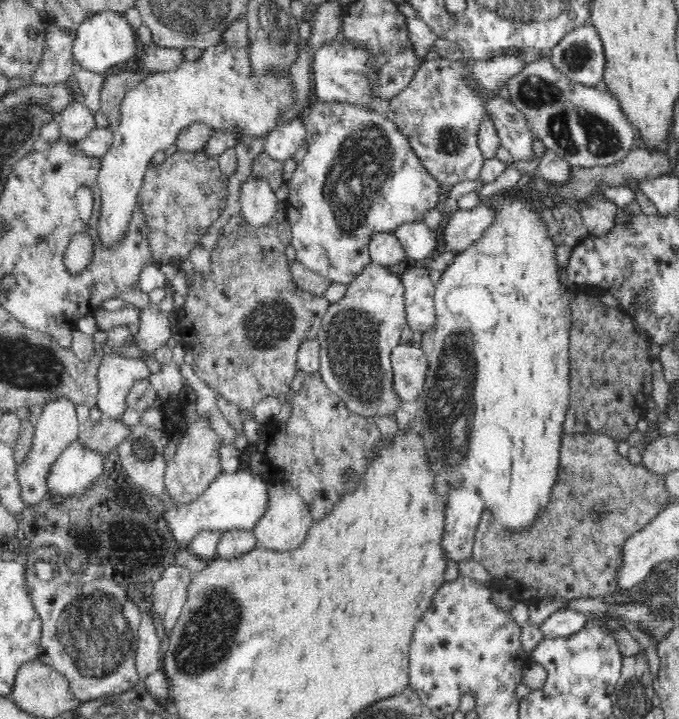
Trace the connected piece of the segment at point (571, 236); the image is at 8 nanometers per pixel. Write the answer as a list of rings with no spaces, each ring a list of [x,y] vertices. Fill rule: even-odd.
[[[566,203],[556,205],[555,210],[542,212],[541,217],[546,223],[552,240],[558,245],[573,248],[590,236],[578,209]]]

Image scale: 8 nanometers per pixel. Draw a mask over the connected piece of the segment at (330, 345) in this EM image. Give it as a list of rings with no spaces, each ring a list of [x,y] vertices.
[[[374,262],[366,264],[363,267],[363,270],[357,275],[357,278],[350,282],[347,286],[347,292],[344,294],[344,297],[335,304],[330,304],[329,308],[323,314],[322,317],[322,329],[317,333],[317,342],[320,344],[320,376],[324,381],[324,384],[346,404],[346,407],[350,411],[354,412],[356,415],[375,417],[377,415],[387,416],[394,415],[399,410],[400,407],[405,404],[401,399],[394,393],[392,389],[392,365],[390,362],[390,352],[394,346],[398,346],[401,340],[401,331],[403,327],[407,324],[406,311],[405,311],[405,292],[406,288],[404,287],[404,281],[402,281],[402,275],[398,276],[396,272],[393,272],[393,269],[390,270],[390,267],[384,265],[378,265]]]

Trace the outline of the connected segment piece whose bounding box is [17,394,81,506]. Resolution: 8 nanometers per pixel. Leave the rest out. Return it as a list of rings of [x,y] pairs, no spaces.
[[[62,394],[62,397],[56,397],[42,407],[42,413],[35,420],[34,434],[32,436],[32,448],[26,455],[24,462],[17,468],[18,482],[21,486],[22,498],[32,506],[38,504],[46,494],[49,494],[48,485],[46,485],[46,476],[52,466],[52,462],[58,458],[58,455],[71,442],[76,441],[81,428],[78,424],[76,406],[71,398]]]

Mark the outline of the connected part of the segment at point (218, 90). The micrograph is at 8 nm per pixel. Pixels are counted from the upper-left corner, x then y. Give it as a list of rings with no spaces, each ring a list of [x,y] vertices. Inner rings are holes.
[[[223,43],[203,49],[196,62],[183,62],[170,71],[146,73],[145,77],[132,88],[125,90],[120,102],[120,125],[113,130],[113,141],[108,152],[101,158],[98,186],[101,192],[101,213],[99,218],[99,237],[103,244],[114,244],[122,240],[126,224],[132,216],[134,204],[139,198],[144,173],[158,150],[165,150],[174,144],[178,133],[194,123],[208,125],[216,133],[240,133],[242,137],[264,137],[282,124],[283,116],[295,103],[293,78],[284,67],[271,67],[264,74],[252,71],[251,46],[228,47]]]

